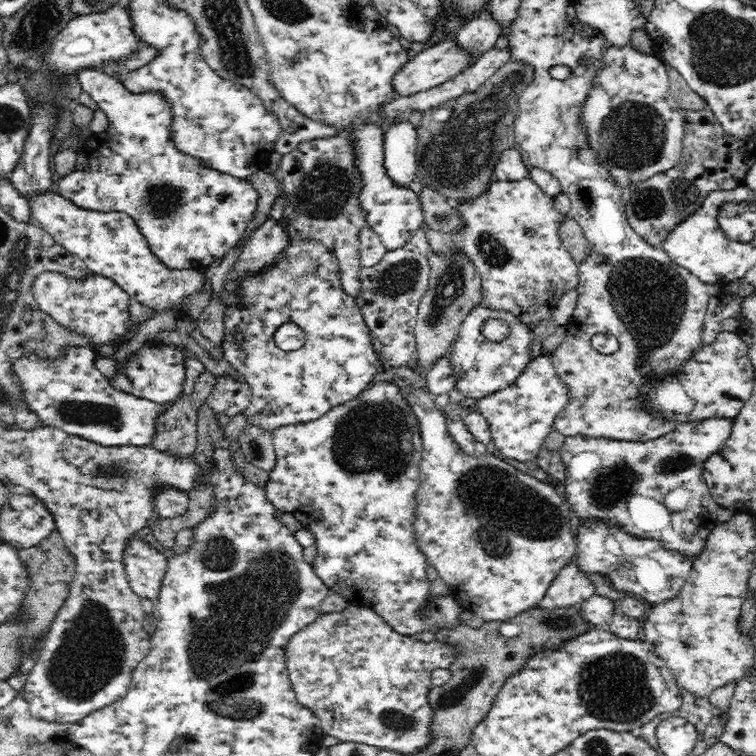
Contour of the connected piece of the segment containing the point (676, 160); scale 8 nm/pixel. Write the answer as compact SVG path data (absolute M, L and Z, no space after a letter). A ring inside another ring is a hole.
M630 42L624 46L610 45L594 66L586 98L582 102L578 123L586 135L586 144L595 152L597 162L606 167L612 181L619 187L644 182L654 175L676 169L682 163L683 136L685 135L681 106L672 98L668 73L654 54L636 50Z

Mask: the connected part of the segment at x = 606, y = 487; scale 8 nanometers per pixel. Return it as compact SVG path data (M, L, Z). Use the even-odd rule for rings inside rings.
M714 418L714 420L704 420L704 422L680 423L677 424L675 430L672 430L659 438L646 441L614 440L604 437L590 437L584 434L568 436L564 439L562 446L560 446L558 450L561 454L561 459L564 461L567 472L567 477L563 482L566 489L564 498L572 505L571 509L576 512L581 525L601 525L604 523L604 525L606 525L606 529L618 529L622 531L622 533L628 534L630 537L634 537L638 540L656 541L662 545L662 549L678 552L684 555L690 563L693 563L694 559L698 558L700 554L702 554L702 551L707 547L706 543L708 542L708 537L713 533L714 527L719 523L717 514L718 508L721 507L718 503L716 503L716 501L714 501L714 497L712 497L708 485L703 478L704 465L707 458L710 458L713 454L716 454L716 452L724 446L724 442L726 442L726 439L730 437L732 424L733 420L722 420L720 418ZM674 490L686 490L686 492L692 493L690 505L686 506L684 510L677 513L666 509L666 496L668 496L670 492L674 492Z

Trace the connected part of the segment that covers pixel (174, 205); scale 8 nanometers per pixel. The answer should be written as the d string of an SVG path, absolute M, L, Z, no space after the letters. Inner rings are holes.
M96 70L82 71L79 82L100 110L107 113L112 128L94 132L77 154L76 170L55 182L55 189L69 198L76 206L88 210L127 212L140 227L153 255L170 270L194 270L206 272L214 262L220 262L224 254L244 236L244 230L258 208L258 192L243 178L206 168L201 161L181 154L170 141L170 105L164 97L152 93L134 94L122 82Z

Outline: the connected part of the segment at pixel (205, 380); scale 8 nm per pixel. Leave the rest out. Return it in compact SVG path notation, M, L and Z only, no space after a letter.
M211 373L202 374L196 382L194 391L172 405L160 418L158 436L154 439L152 447L162 453L168 453L176 459L192 458L195 448L199 443L198 420L199 410L207 405L208 396L212 393L216 383L216 377Z

